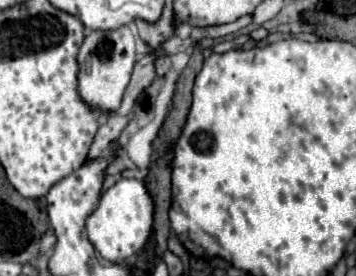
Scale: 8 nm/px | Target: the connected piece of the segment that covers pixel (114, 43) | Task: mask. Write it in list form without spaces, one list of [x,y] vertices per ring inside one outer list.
[[[121,26],[117,30],[101,32],[89,30],[85,34],[85,42],[79,50],[79,94],[81,98],[93,106],[101,108],[105,114],[119,108],[123,100],[123,92],[129,84],[133,66],[135,66],[135,38],[129,26]]]

